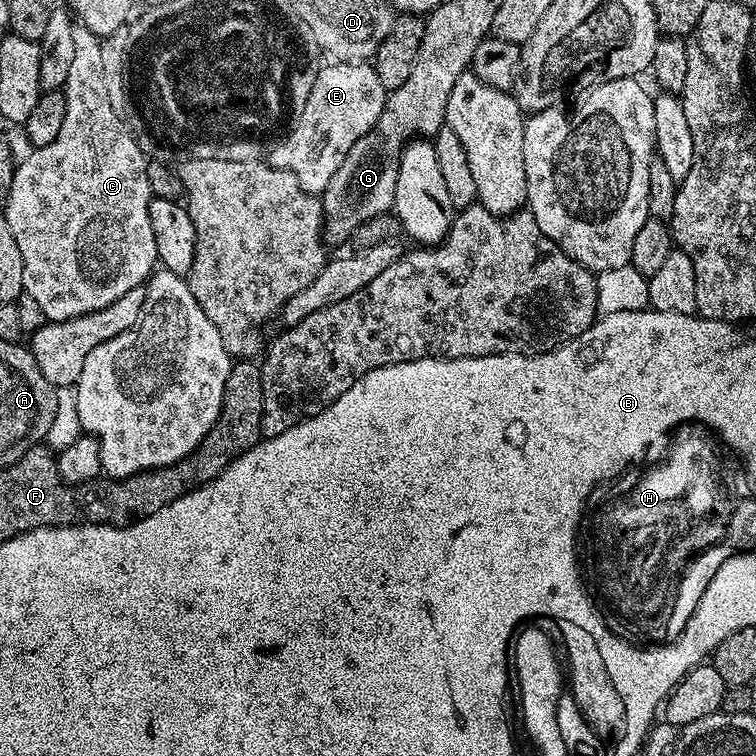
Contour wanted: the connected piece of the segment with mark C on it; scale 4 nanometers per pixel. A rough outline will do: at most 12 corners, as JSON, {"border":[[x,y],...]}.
{"border":[[73,23],[50,146],[15,165],[8,221],[47,321],[157,267],[149,158]]}

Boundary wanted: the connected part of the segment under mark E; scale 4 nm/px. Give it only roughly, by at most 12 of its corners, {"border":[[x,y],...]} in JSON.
{"border":[[371,63],[316,72],[267,163],[322,194],[376,126]]}

